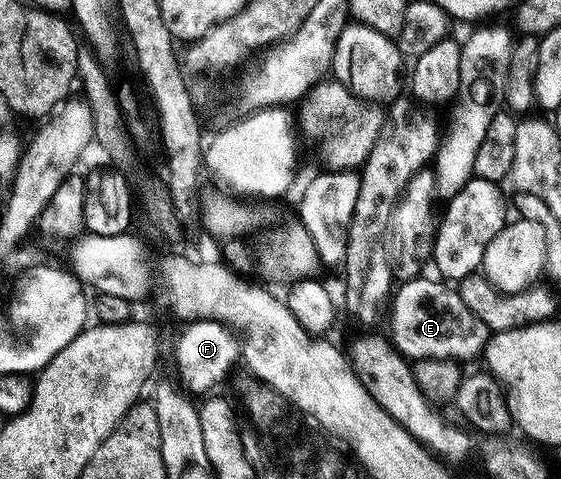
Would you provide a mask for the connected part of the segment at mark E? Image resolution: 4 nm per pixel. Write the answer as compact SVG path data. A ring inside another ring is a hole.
M412 277L396 286L391 297L393 314L389 317L389 340L402 357L413 361L422 361L424 357L452 359L458 363L473 361L476 357L478 360L484 354L491 330L483 319L475 319L452 284L433 277Z

